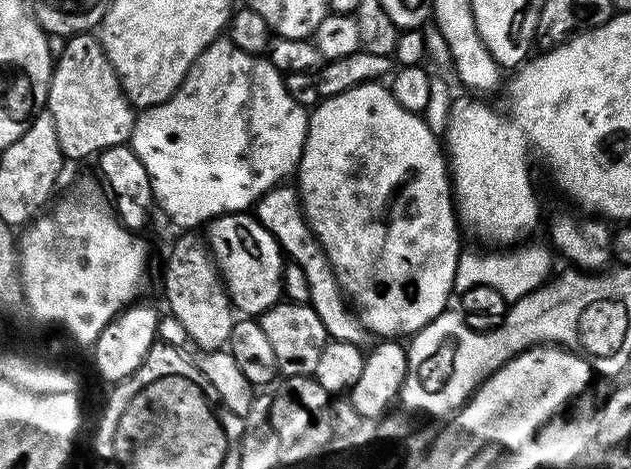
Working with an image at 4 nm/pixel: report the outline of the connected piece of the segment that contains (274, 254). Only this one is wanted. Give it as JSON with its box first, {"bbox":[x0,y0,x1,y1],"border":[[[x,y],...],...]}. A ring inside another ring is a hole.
{"bbox":[203,213,283,316],"border":[[[252,213],[221,214],[210,218],[204,227],[203,237],[234,311],[241,313],[242,310],[245,316],[259,316],[276,302],[282,301],[283,251],[273,233],[263,228]]]}

